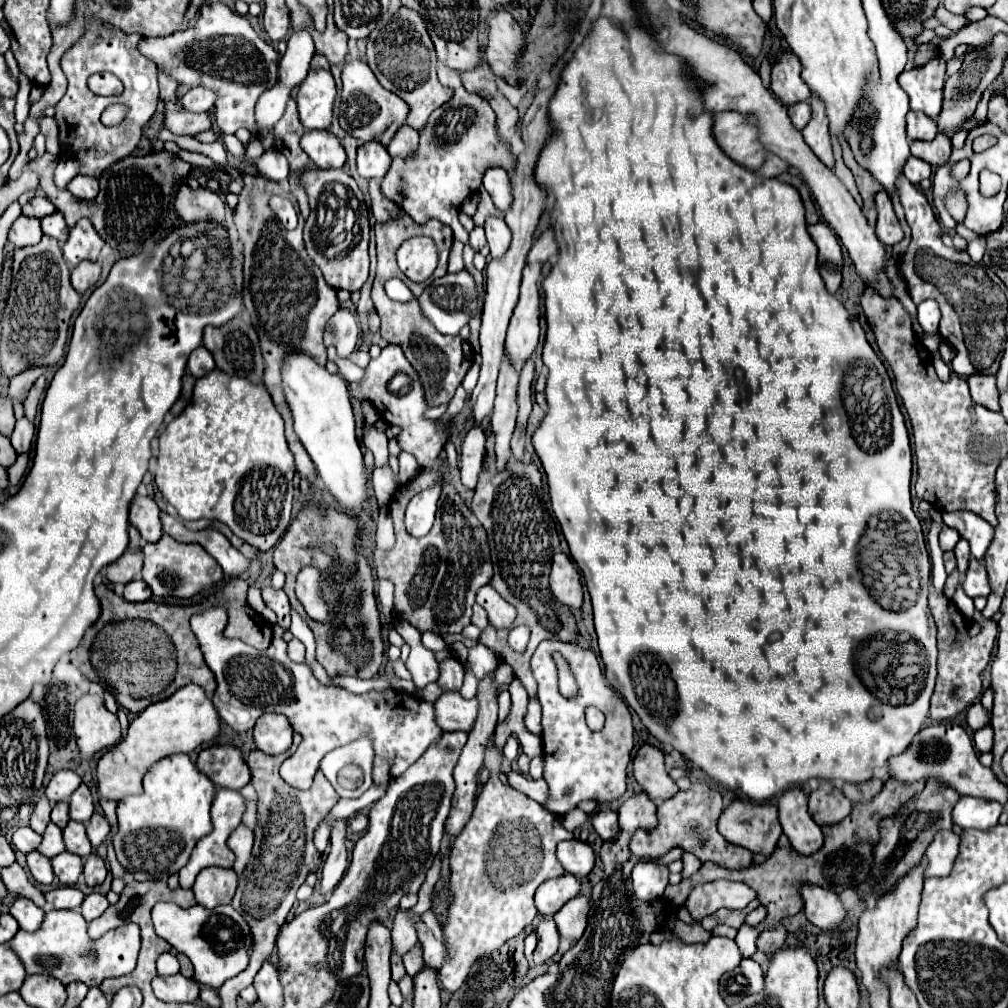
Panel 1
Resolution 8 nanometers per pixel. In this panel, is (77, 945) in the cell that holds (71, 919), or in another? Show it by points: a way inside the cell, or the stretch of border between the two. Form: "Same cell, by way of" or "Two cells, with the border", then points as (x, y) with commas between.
Same cell, by way of (71, 932)

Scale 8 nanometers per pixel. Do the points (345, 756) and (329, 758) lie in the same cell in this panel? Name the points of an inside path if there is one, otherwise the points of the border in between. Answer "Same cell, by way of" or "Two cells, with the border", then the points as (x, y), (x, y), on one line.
Same cell, by way of (337, 758)

